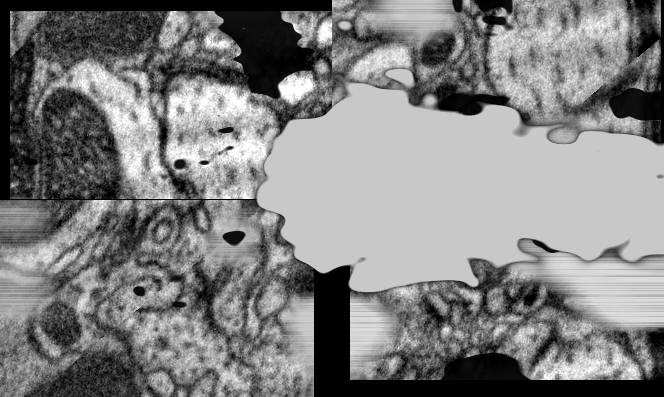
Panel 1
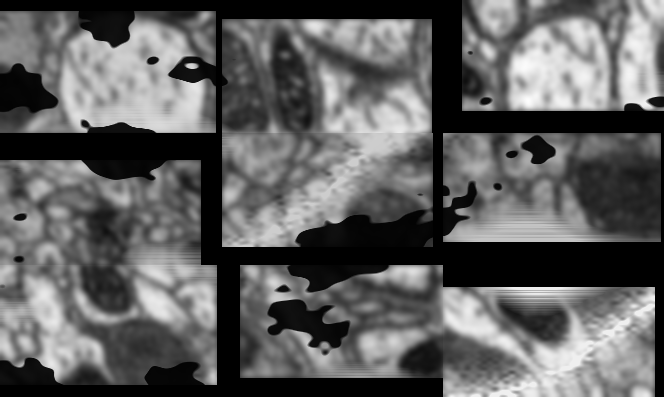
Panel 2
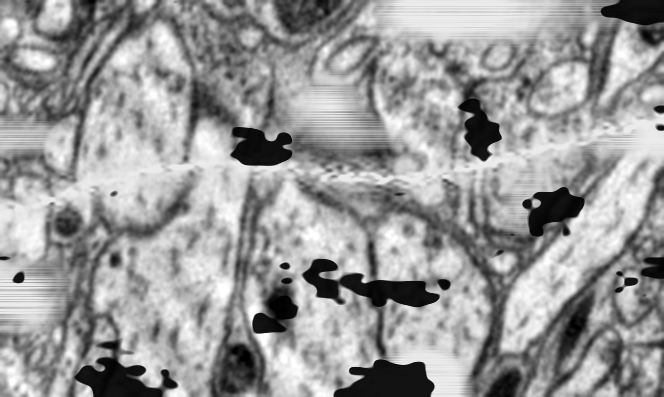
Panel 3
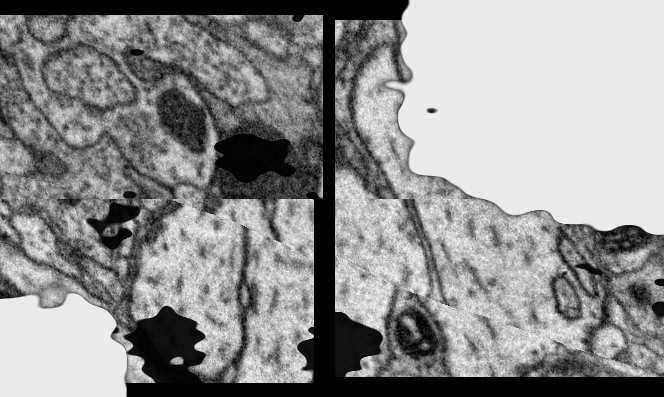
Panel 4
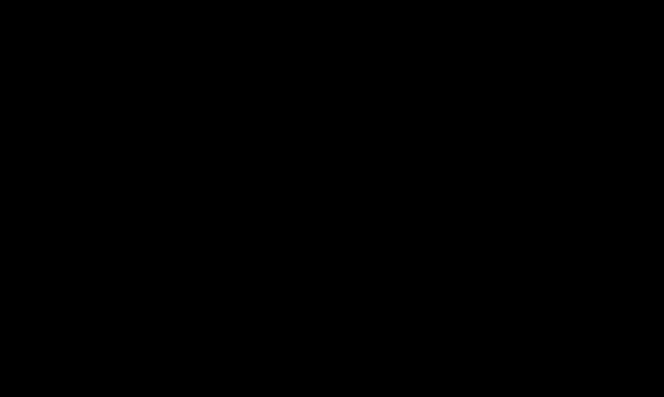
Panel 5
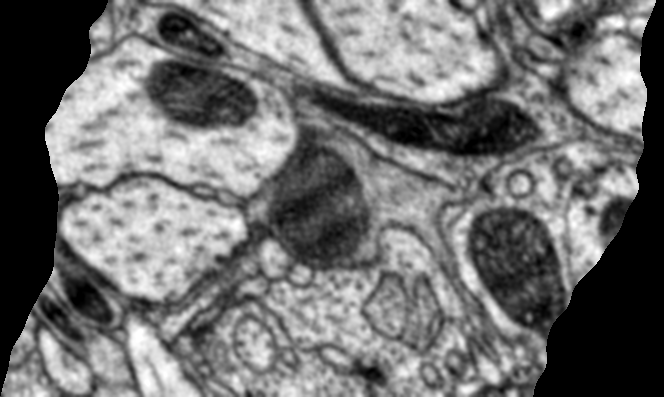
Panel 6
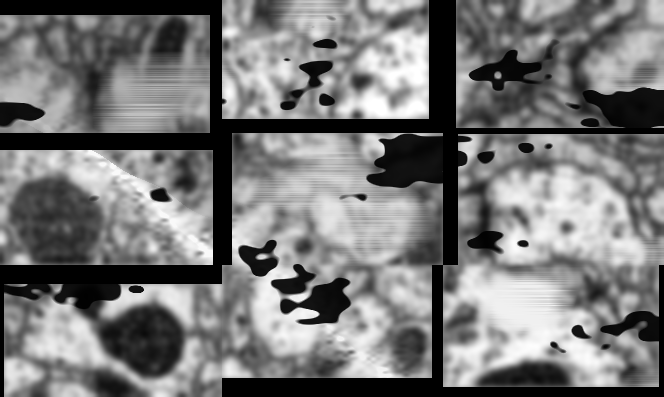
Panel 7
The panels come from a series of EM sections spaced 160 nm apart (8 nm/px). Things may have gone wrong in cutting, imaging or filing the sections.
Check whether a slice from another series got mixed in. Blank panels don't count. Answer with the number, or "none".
7

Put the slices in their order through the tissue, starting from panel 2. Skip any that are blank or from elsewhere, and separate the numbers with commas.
2, 1, 6, 3, 4

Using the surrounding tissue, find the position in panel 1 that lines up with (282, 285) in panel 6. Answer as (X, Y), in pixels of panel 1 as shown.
(178, 385)

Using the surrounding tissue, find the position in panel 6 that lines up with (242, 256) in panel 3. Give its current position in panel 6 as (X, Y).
(284, 73)

